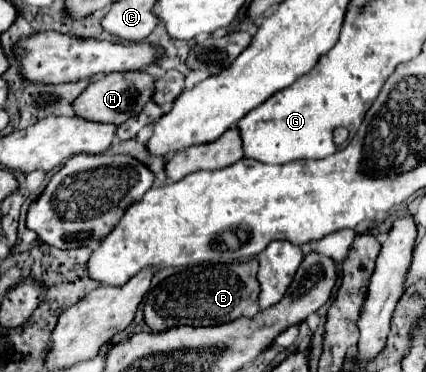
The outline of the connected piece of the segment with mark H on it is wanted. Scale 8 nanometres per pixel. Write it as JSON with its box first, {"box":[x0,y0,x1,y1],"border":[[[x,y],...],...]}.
{"box":[74,71,154,125],"border":[[[122,71],[122,73],[108,73],[102,75],[98,81],[90,83],[76,99],[74,99],[74,111],[82,119],[88,121],[100,121],[100,123],[112,123],[120,125],[126,119],[138,115],[142,107],[152,101],[154,93],[154,77],[144,71]]]}

